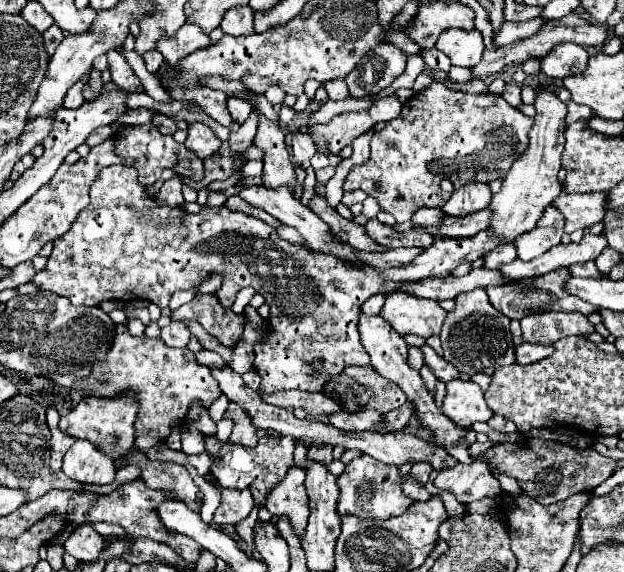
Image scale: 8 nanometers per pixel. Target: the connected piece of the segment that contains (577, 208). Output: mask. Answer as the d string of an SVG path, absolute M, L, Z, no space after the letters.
M561 193L555 197L551 203L559 213L565 217L565 231L577 231L591 227L599 221L603 221L605 215L605 197L603 195L571 195L571 193Z

